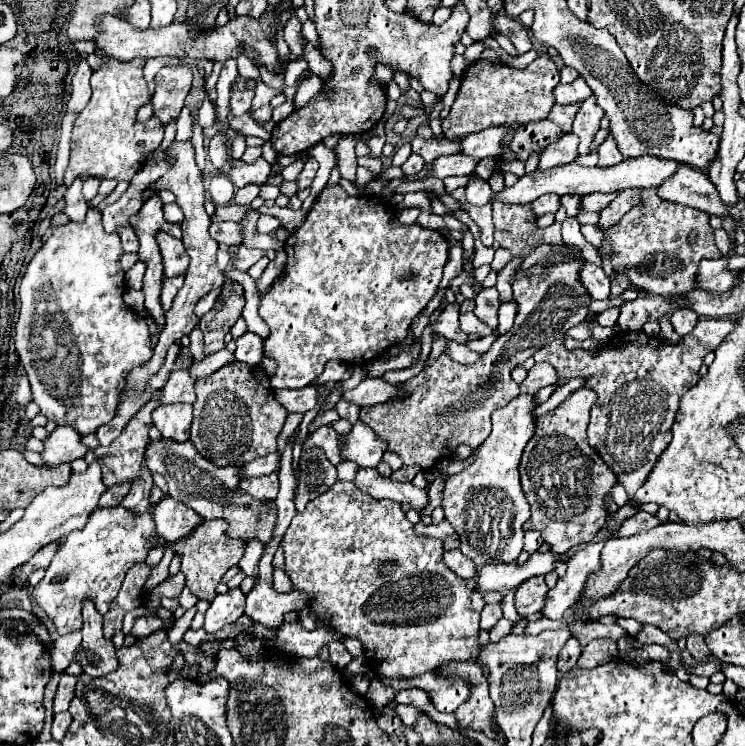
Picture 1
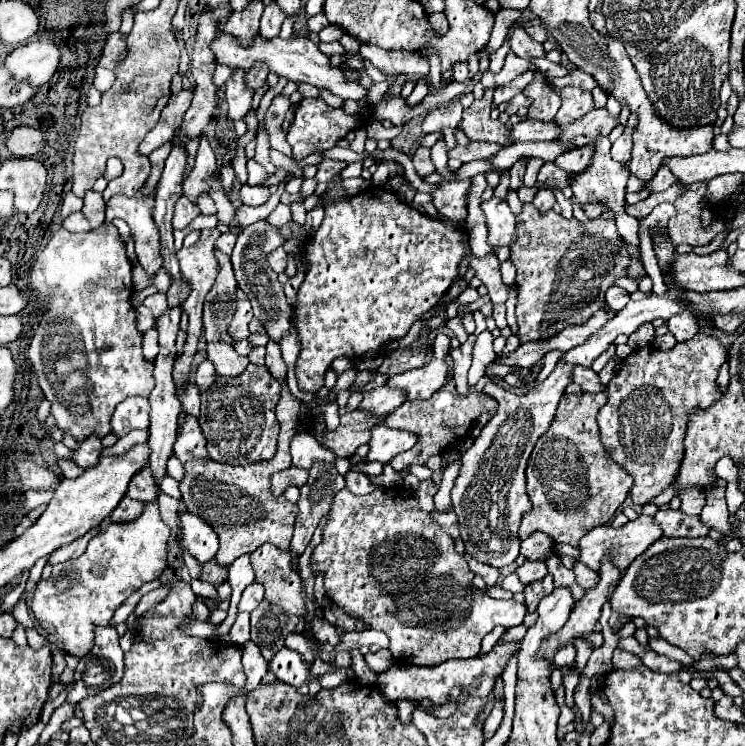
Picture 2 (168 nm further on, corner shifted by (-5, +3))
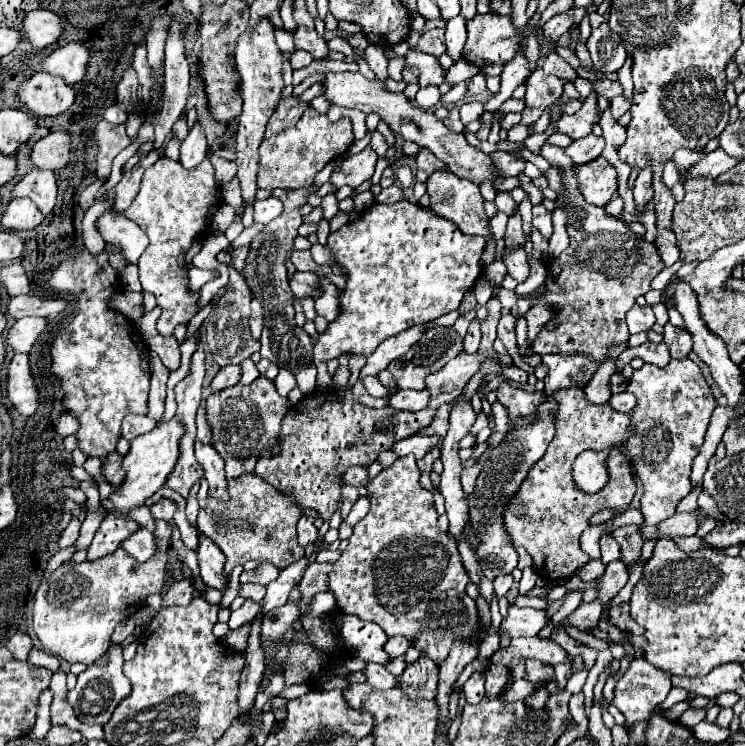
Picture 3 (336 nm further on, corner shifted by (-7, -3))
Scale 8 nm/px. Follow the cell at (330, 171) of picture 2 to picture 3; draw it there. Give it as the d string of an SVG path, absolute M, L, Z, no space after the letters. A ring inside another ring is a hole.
M371 147L363 149L357 155L351 155L347 159L343 159L343 163L339 165L339 169L335 169L331 173L329 183L333 187L343 187L343 185L351 185L351 187L359 187L361 183L365 183L367 179L371 179L373 171L375 171L375 163L377 163L377 155Z

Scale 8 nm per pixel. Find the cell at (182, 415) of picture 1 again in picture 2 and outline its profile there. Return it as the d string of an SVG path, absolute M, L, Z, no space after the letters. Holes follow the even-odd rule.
M187 415L187 419L181 427L181 433L177 435L177 441L175 441L175 449L173 449L175 457L183 463L191 461L191 459L209 459L205 445L207 445L207 441L201 433L197 419Z

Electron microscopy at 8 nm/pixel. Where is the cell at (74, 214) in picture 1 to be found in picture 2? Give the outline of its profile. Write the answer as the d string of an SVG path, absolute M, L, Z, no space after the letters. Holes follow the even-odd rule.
M87 191L85 205L81 211L89 219L93 229L101 227L105 223L105 199L103 199L103 195L95 193L95 191Z

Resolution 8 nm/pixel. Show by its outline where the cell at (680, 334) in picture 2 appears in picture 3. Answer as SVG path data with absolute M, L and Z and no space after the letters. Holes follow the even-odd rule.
M667 323L663 337L665 337L665 343L669 345L673 359L683 359L689 355L693 343L691 343L691 335L687 329L679 329L679 327Z

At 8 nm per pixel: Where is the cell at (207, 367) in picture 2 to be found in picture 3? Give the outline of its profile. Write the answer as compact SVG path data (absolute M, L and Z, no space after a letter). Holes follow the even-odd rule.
M225 365L219 369L219 373L213 377L211 381L211 391L221 391L227 387L233 387L239 383L241 377L241 369L239 365Z

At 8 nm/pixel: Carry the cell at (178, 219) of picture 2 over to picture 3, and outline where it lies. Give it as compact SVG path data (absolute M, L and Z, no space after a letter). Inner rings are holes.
M161 157L143 173L137 197L123 211L123 215L135 221L149 237L149 245L139 257L139 279L145 291L155 293L157 305L163 309L157 321L161 335L171 335L179 323L187 323L199 311L199 295L189 293L187 273L179 269L177 253L181 249L189 249L191 241L205 231L207 223L211 227L213 217L223 203L221 187L215 183L213 165L209 159L205 159L193 171L187 171L179 165L179 161Z

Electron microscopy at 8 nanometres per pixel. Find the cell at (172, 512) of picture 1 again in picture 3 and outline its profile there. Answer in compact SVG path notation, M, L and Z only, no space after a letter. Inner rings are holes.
M199 535L197 557L199 557L199 569L201 569L201 579L203 579L203 583L205 583L207 587L225 591L225 587L227 587L227 577L223 577L223 565L225 565L223 551L221 551L209 537Z

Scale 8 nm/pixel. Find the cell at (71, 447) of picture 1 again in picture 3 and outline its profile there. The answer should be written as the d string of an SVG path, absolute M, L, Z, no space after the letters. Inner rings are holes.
M109 453L107 459L101 463L101 475L103 475L103 479L105 479L107 483L111 483L113 487L115 487L115 485L121 485L121 481L123 481L123 469L121 469L119 461L121 461L121 455Z

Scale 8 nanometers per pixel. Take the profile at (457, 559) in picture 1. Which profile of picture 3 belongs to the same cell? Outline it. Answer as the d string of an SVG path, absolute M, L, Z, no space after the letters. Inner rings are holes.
M499 575L493 579L493 585L495 585L495 595L503 597L509 591L509 587L513 585L513 575Z

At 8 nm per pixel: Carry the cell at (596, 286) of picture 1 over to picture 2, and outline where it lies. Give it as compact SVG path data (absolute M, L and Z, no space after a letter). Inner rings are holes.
M611 287L607 291L607 295L605 295L605 301L613 311L621 311L629 301L629 293L625 289L621 289L621 287Z

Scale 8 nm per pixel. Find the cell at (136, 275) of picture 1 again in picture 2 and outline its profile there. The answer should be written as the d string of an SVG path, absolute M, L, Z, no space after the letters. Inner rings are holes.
M155 293L155 295L147 297L147 299L143 301L143 305L145 305L145 307L149 307L149 309L153 311L153 317L155 317L155 323L157 323L157 319L165 313L165 307L167 307L165 293Z

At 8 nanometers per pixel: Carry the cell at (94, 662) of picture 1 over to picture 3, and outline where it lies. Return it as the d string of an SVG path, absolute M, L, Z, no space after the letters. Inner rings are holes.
M111 645L107 649L107 653L105 653L107 663L105 665L89 665L83 673L79 673L75 689L67 691L67 703L75 709L75 715L83 723L89 723L89 725L93 725L93 723L97 723L97 725L107 723L109 717L111 717L111 713L113 713L113 709L131 691L131 683L123 675L123 657L121 657L121 651L123 651L121 645Z

